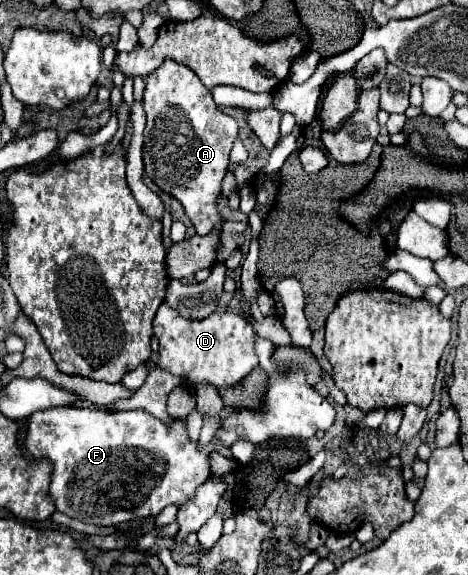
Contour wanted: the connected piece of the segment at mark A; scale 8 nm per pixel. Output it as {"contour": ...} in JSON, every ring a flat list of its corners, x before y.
{"contour":[[166,60,162,68,156,68,156,72,152,72,152,76,146,78,144,110,148,118,144,128,146,174,152,178,152,182,160,186,162,192,174,196,184,206,198,234,212,234,216,230,222,230,224,220,216,208,216,200,222,196,222,178,230,164,228,156,230,156,234,138,238,136,236,120,228,114,222,114,218,106,214,104,210,90,204,88,204,84,200,84,200,78,190,68,184,68,184,64,176,60]]}

